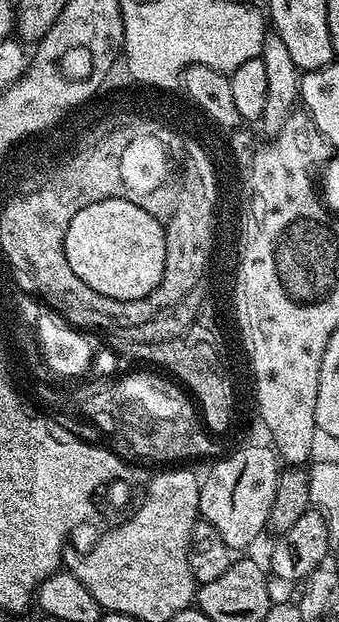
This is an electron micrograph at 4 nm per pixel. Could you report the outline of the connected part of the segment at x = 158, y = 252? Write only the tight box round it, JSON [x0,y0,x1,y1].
[64,199,165,300]

